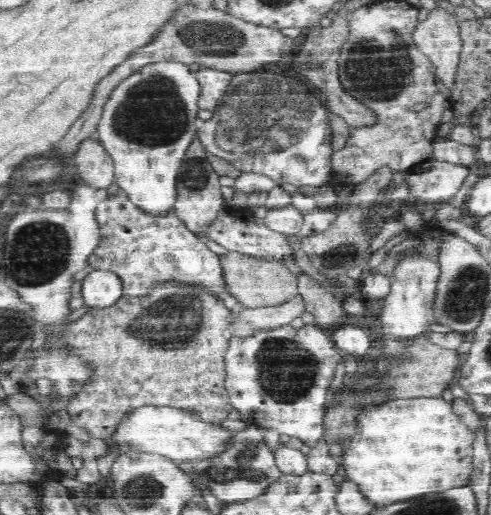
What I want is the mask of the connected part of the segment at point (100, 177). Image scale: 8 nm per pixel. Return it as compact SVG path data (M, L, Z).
M95 136L79 145L71 164L78 167L78 175L83 181L94 188L104 189L115 183L112 158Z

